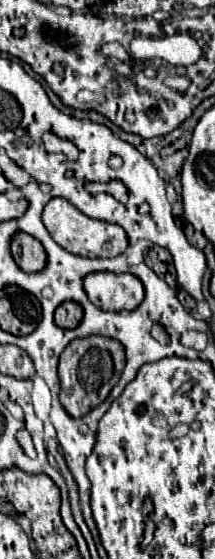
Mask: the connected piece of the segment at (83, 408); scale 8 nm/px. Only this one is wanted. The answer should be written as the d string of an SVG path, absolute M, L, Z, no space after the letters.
M101 335L71 341L59 359L59 379L61 379L59 399L63 409L75 419L93 411L99 403L107 399L111 389L119 381L123 367L125 367L125 353L119 341Z

